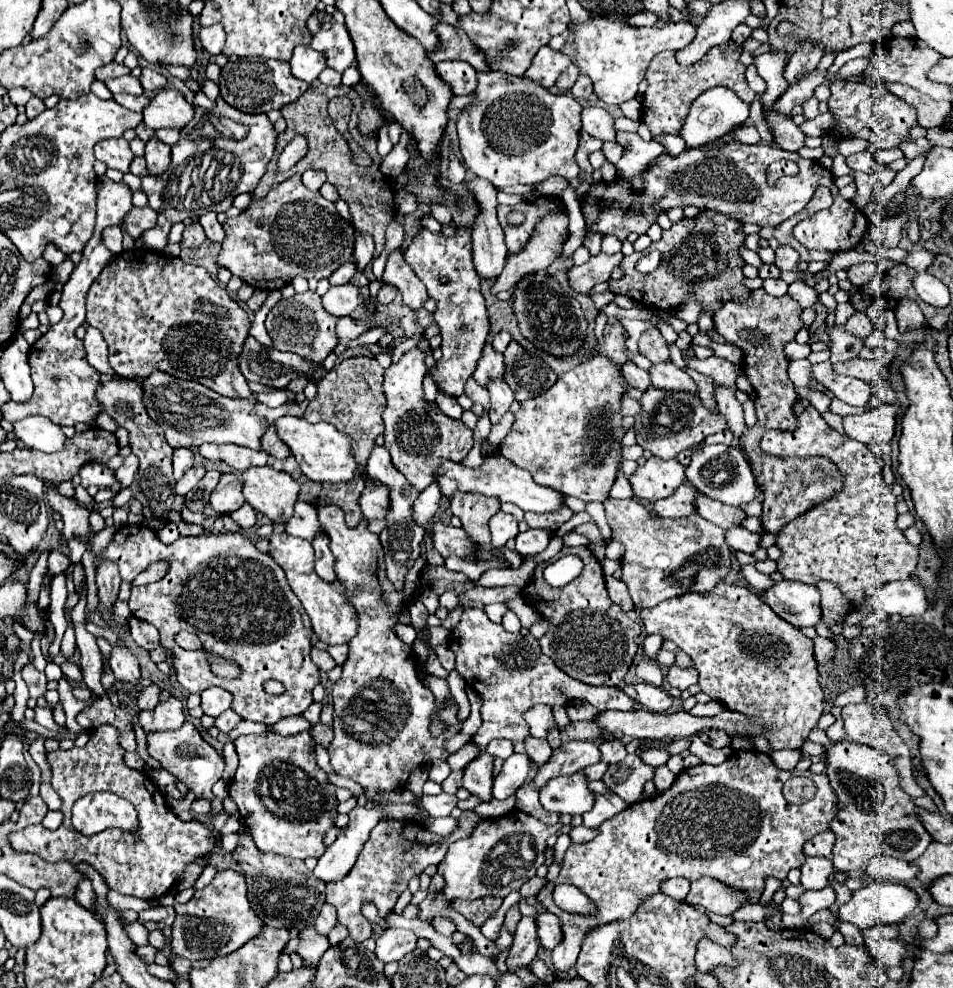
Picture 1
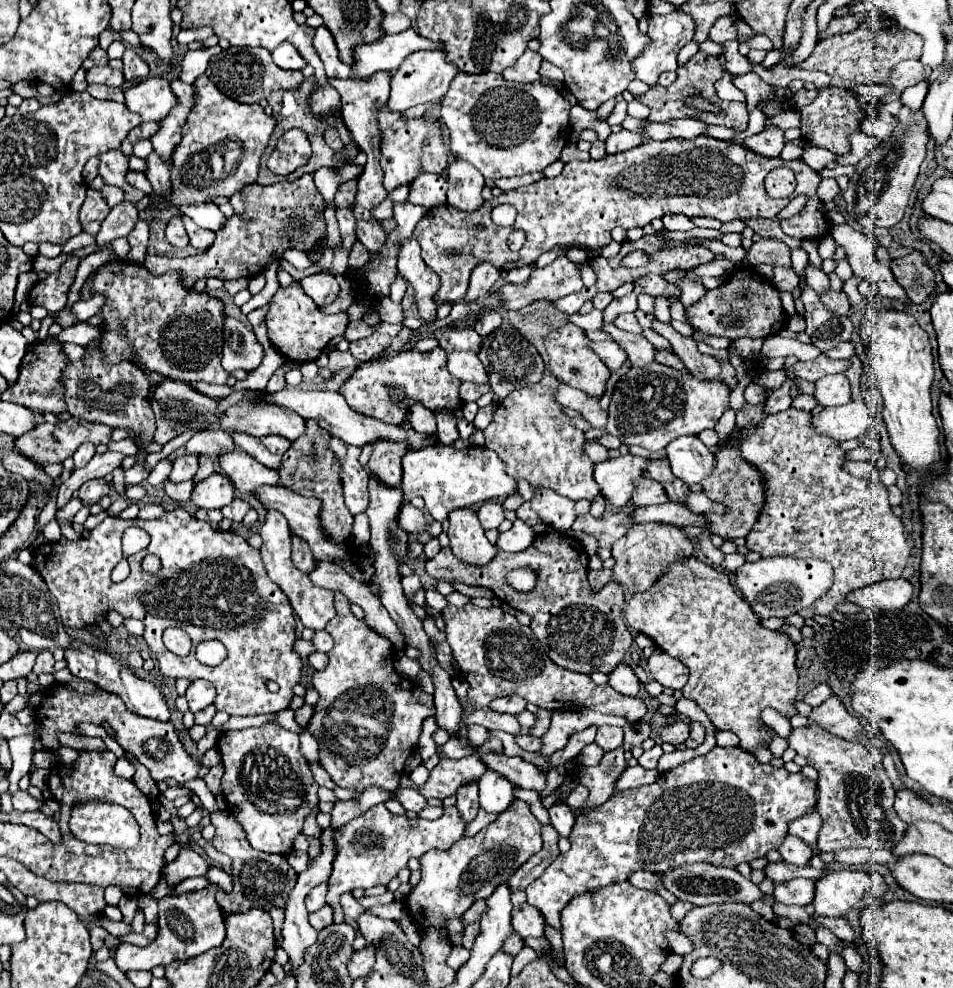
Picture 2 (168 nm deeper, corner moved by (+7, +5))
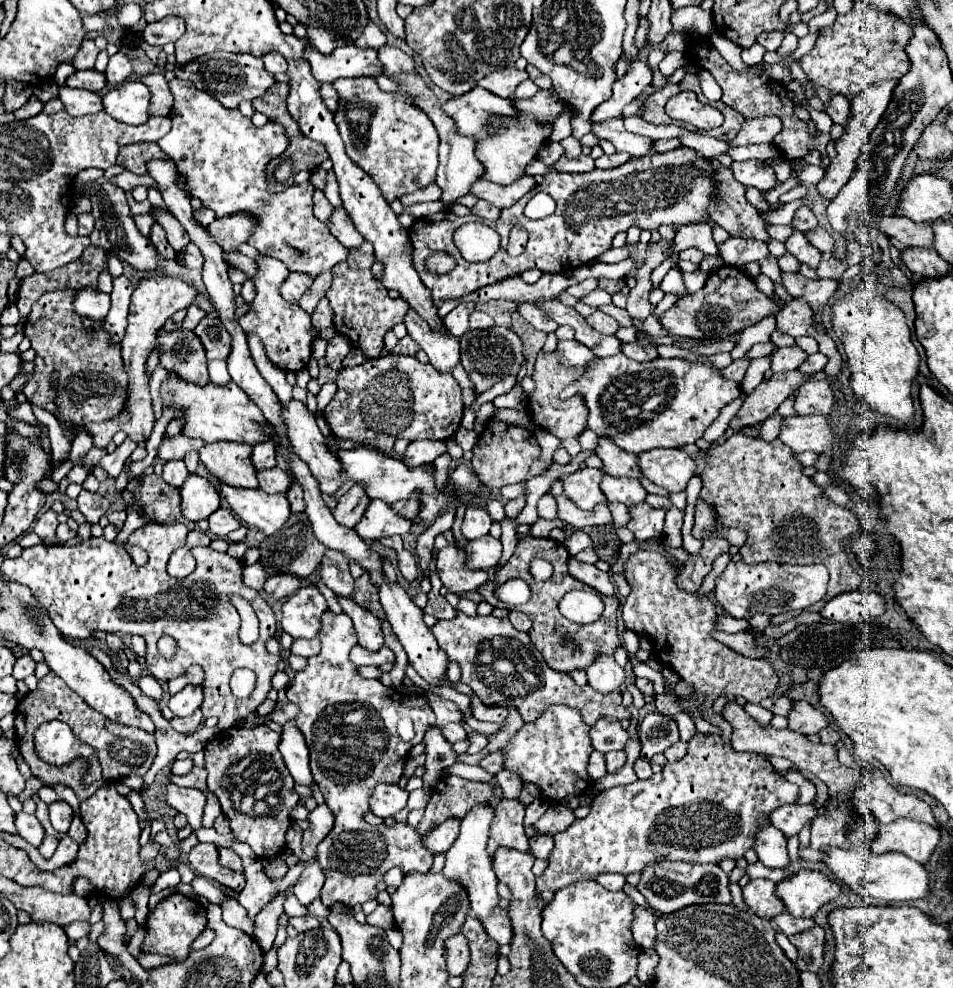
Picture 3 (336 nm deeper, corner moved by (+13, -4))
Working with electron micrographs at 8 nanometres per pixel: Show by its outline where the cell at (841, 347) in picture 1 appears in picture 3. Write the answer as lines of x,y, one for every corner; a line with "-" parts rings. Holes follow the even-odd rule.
728,237
724,243
718,245
718,251
722,261
732,267
742,267
750,261
760,261
770,253
764,241
742,237

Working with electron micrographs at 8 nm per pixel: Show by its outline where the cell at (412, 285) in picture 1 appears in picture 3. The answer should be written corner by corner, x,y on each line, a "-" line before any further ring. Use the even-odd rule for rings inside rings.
334,207
332,211
332,219
328,223
330,233
348,249
352,247
360,247
364,243
362,235
356,231
354,223
350,223
350,217
346,215
346,211
342,207

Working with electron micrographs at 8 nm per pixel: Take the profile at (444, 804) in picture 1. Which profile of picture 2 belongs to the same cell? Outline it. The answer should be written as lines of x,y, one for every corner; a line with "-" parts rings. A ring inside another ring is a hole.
416,790
398,792
398,802
402,802
402,806
412,812
422,812
428,806
428,800
422,794
418,794

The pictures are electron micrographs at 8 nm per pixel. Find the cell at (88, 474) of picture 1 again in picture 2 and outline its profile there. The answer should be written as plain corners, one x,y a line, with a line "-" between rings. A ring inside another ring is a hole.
82,444
76,452
74,452
74,464
76,464
76,468
82,468
82,466
86,466
88,464
88,460
92,458
96,454
96,450
94,450
94,446
92,444

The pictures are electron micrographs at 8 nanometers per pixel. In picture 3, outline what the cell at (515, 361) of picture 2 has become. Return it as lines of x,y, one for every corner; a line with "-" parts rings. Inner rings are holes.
490,327
490,329
478,329
478,331
466,331
462,337
460,337
460,347
462,347
462,367
466,369
468,377
472,379
474,387
478,393
484,393
488,391
496,379
500,379
502,375
508,375
508,373
518,373
520,369
520,363
524,361
524,349
522,349
522,341
520,337
508,329
508,327

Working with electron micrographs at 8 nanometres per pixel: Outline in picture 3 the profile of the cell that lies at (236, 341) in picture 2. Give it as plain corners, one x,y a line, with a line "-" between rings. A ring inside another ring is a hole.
206,315
196,325
194,333
206,349
206,359
226,359
230,355
230,335
218,317

